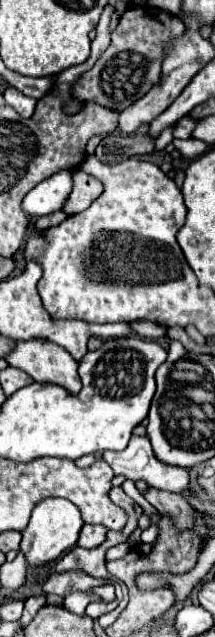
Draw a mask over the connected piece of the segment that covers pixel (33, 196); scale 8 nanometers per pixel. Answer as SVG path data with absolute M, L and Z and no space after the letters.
M65 170L39 182L23 198L21 210L33 218L61 210L65 204L65 198L71 192L71 174L73 174L71 170Z

